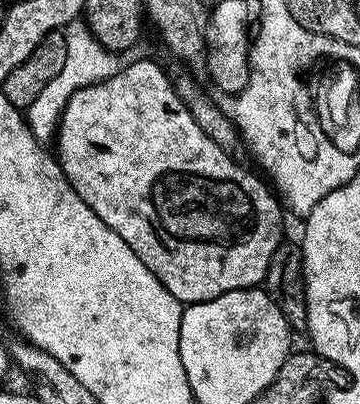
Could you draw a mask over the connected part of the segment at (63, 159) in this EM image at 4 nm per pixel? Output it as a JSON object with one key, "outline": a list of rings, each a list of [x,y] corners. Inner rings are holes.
{"outline":[[[130,61],[111,78],[76,90],[58,120],[57,141],[58,166],[68,179],[68,183],[76,191],[76,195],[80,195],[80,199],[84,199],[84,203],[88,203],[88,207],[92,207],[92,211],[96,211],[100,220],[108,227],[112,227],[112,231],[116,231],[116,235],[120,235],[120,239],[124,239],[124,243],[128,243],[128,247],[132,247],[132,251],[138,256],[140,263],[144,263],[144,267],[148,267],[148,271],[152,271],[152,275],[156,275],[156,279],[160,279],[162,286],[177,301],[183,303],[207,301],[216,299],[216,295],[224,295],[228,291],[252,289],[265,282],[266,273],[270,270],[270,257],[284,241],[284,237],[282,237],[283,206],[280,204],[279,198],[268,188],[265,180],[257,181],[248,170],[241,169],[230,158],[231,154],[227,150],[221,149],[215,141],[208,139],[208,135],[204,135],[204,131],[191,115],[189,106],[185,105],[179,97],[171,80],[168,77],[166,79],[164,74],[158,73],[156,62]]]}

